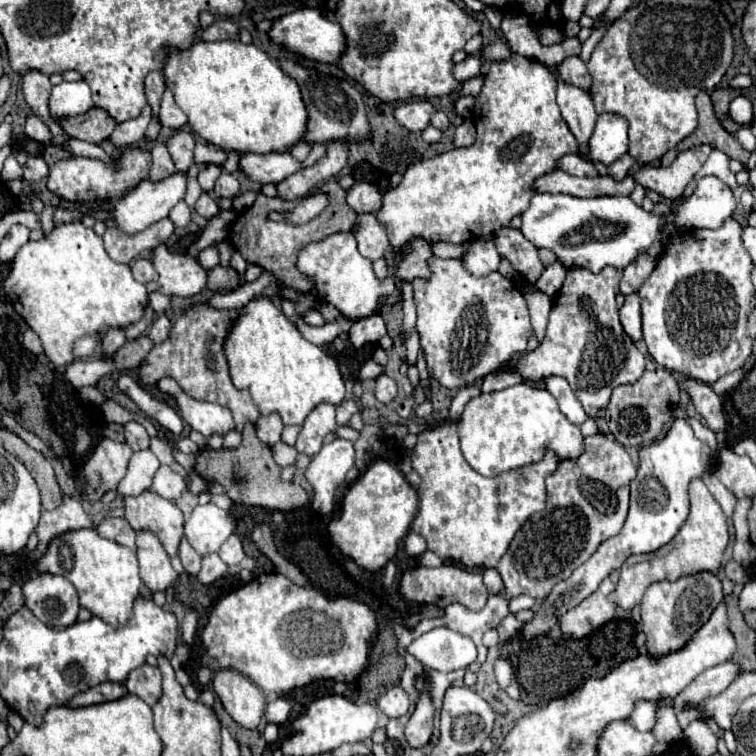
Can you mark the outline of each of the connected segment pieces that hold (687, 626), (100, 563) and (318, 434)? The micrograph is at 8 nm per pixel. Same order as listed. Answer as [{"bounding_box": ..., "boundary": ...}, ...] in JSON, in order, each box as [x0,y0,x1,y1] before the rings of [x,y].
[{"bounding_box":[641,573,721,659],"boundary":[[[697,573],[681,577],[677,581],[661,581],[649,585],[641,601],[641,623],[643,633],[647,635],[647,655],[651,659],[661,659],[669,653],[683,649],[689,643],[689,639],[703,627],[703,623],[709,621],[713,609],[721,601],[721,581],[713,573]]]},{"bounding_box":[29,529,141,625],"boundary":[[[79,529],[57,535],[47,545],[43,557],[29,567],[29,575],[41,573],[63,575],[67,581],[75,585],[81,607],[115,625],[123,625],[127,621],[127,617],[131,615],[131,607],[139,597],[141,577],[135,553],[127,551],[127,547],[115,541],[101,537],[93,529]]]},{"bounding_box":[295,403,339,457],"boundary":[[[321,403],[319,407],[315,407],[315,411],[311,411],[311,415],[307,415],[307,419],[303,423],[303,429],[297,437],[295,449],[301,455],[315,457],[323,447],[325,435],[333,433],[337,429],[339,429],[339,425],[335,421],[335,405]]]}]

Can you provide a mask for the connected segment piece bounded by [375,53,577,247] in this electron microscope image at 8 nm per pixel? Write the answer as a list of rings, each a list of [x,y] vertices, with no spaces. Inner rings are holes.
[[[513,53],[509,61],[493,63],[485,77],[485,85],[475,99],[475,143],[471,147],[441,153],[433,159],[425,159],[411,165],[403,173],[401,185],[389,189],[383,195],[383,205],[375,213],[375,217],[385,229],[389,243],[393,247],[399,247],[413,235],[423,235],[433,243],[463,243],[477,235],[489,235],[493,231],[499,231],[501,227],[507,227],[513,217],[521,215],[529,207],[531,197],[537,193],[537,177],[553,173],[563,155],[577,153],[575,137],[571,135],[565,119],[561,117],[559,105],[555,101],[555,91],[557,81],[551,77],[549,69],[541,63],[535,63],[533,59]]]

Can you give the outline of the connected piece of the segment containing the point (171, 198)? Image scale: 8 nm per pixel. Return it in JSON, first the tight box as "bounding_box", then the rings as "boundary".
{"bounding_box":[99,173,187,233],"boundary":[[[173,173],[173,175],[169,175],[167,179],[163,179],[163,181],[143,181],[141,185],[137,185],[135,189],[131,189],[131,191],[127,191],[125,193],[125,197],[119,201],[119,205],[113,209],[113,211],[109,211],[109,213],[101,213],[99,217],[105,221],[107,217],[113,217],[117,223],[119,223],[119,227],[123,229],[123,231],[127,231],[127,233],[137,233],[137,231],[143,231],[143,229],[147,229],[149,225],[153,225],[153,223],[157,223],[159,219],[165,219],[167,215],[169,215],[169,211],[179,203],[179,201],[183,201],[185,199],[185,193],[187,193],[187,173]]]}

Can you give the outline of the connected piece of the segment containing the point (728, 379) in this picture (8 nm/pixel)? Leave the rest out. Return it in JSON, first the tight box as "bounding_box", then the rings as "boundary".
{"bounding_box":[711,369,743,395],"boundary":[[[739,369],[739,371],[735,371],[735,373],[731,373],[731,375],[725,375],[723,379],[719,379],[719,381],[715,381],[711,387],[713,387],[713,391],[717,393],[717,395],[725,395],[727,391],[731,391],[733,387],[735,387],[735,383],[739,383],[743,379],[743,371]]]}

